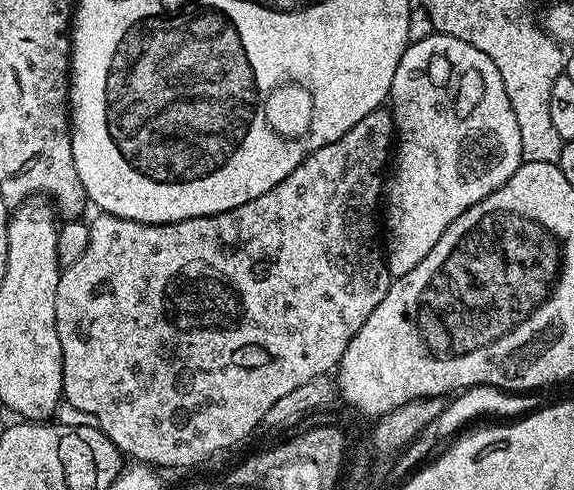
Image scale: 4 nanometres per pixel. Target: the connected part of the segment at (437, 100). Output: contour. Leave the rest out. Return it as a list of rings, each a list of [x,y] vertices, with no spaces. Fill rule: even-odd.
[[[433,32],[425,40],[410,43],[401,56],[401,64],[397,64],[389,102],[395,120],[397,157],[393,162],[395,183],[389,186],[391,203],[385,206],[385,230],[391,233],[391,250],[389,246],[385,257],[392,279],[397,279],[405,272],[413,272],[433,252],[433,244],[441,240],[445,228],[457,216],[507,183],[523,162],[521,144],[525,139],[517,128],[517,116],[513,104],[509,104],[509,92],[505,92],[505,80],[501,80],[497,64],[485,52],[477,52],[473,44],[457,40],[457,36]]]

